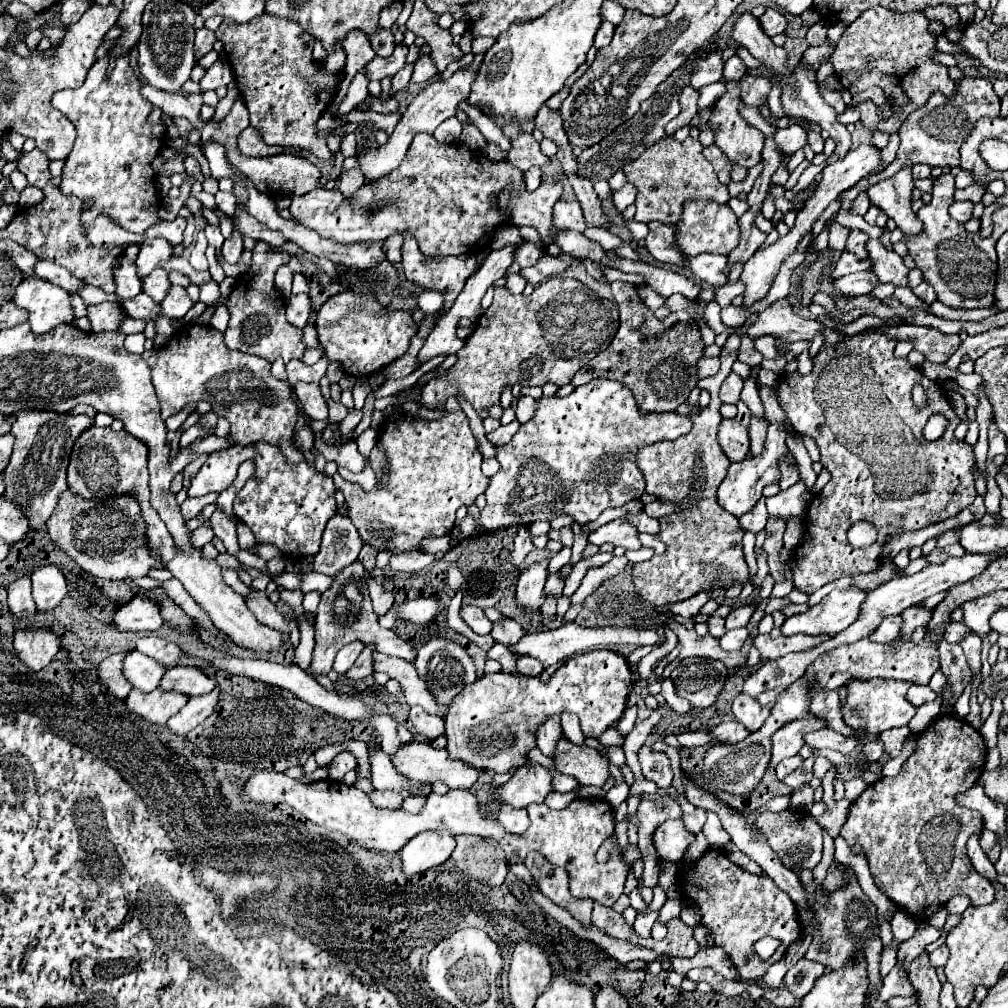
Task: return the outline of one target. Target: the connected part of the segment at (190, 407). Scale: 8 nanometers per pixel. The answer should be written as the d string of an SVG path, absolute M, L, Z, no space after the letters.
M189 403L185 405L178 414L168 418L165 421L167 429L169 431L176 431L184 423L187 417L196 410L196 405L196 403Z

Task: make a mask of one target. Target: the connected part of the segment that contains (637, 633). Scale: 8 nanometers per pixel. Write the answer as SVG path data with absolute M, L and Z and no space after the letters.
M566 622L556 630L526 634L516 646L512 646L512 650L520 652L520 654L530 654L532 658L540 660L548 668L560 660L568 660L572 656L578 656L580 652L590 652L590 650L598 650L598 648L612 648L612 646L658 646L664 640L666 638L660 636L656 630L636 630L636 628L624 626L624 624L606 624L606 626L586 628L586 626L580 626L576 622Z

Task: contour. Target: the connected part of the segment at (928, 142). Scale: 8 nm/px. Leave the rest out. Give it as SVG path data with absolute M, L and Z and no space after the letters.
M962 78L958 84L956 84L956 96L952 100L946 102L946 110L942 110L942 96L940 94L932 94L928 98L928 104L924 104L924 108L918 108L916 112L908 114L908 118L904 120L904 124L900 126L900 138L902 138L902 144L898 148L898 154L896 154L896 160L880 174L874 174L874 176L868 176L864 178L862 182L858 182L854 188L846 190L842 194L842 210L836 214L836 222L842 224L842 226L848 226L848 228L858 228L858 230L864 230L868 232L870 238L880 238L882 236L882 228L876 228L876 226L868 226L864 224L864 220L860 216L852 216L850 214L850 206L852 206L852 200L862 192L866 190L870 184L876 184L878 180L884 180L884 178L890 178L892 174L896 174L900 168L904 166L912 166L912 164L928 164L928 166L958 166L960 162L960 156L958 156L958 150L960 150L960 144L964 142L964 138L968 138L970 130L974 128L976 120L980 120L982 116L988 116L988 118L996 118L1000 116L1001 99L997 96L993 90L992 83L986 78Z

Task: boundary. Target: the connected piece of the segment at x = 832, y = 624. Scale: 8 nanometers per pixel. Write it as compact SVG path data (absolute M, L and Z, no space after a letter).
M848 588L848 590L832 590L822 602L816 606L808 608L804 614L796 614L786 618L782 624L782 634L836 634L848 628L856 616L860 614L860 606L866 600L866 592L858 588Z

